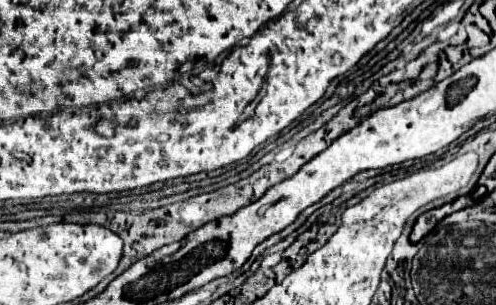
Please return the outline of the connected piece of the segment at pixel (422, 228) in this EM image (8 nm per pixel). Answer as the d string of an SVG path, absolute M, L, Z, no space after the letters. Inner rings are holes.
M461 196L461 198L457 198L455 202L443 204L443 206L439 206L439 208L433 208L433 210L429 210L429 212L421 214L421 216L417 218L415 226L413 226L411 242L419 242L423 236L427 236L427 234L437 226L437 222L439 222L439 220L443 220L445 216L449 216L449 214L453 214L453 212L461 210L461 208L463 208L463 196Z

